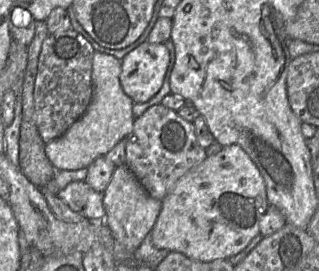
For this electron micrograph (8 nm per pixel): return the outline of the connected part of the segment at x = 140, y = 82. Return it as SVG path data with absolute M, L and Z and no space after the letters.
M145 41L121 60L120 84L134 103L145 103L160 90L169 64L165 45Z

